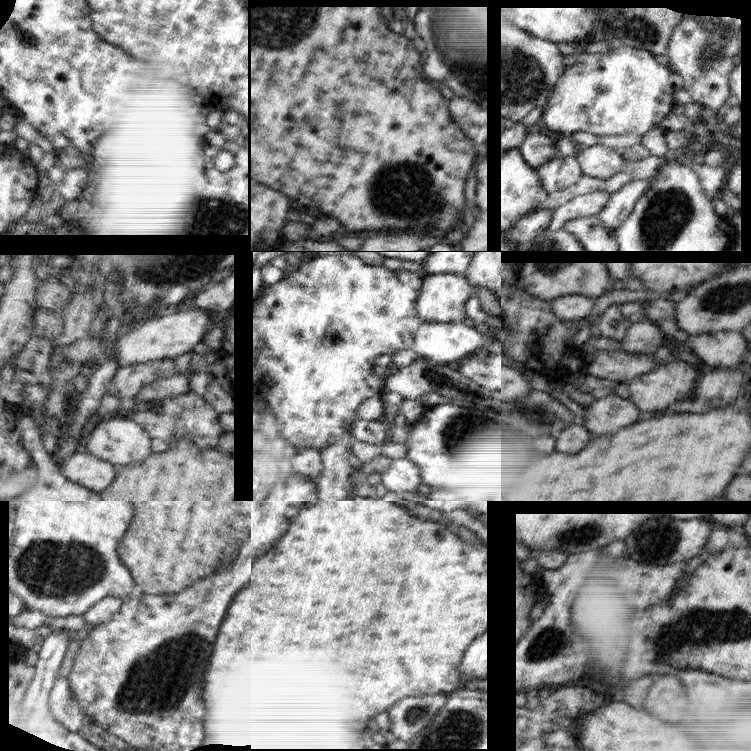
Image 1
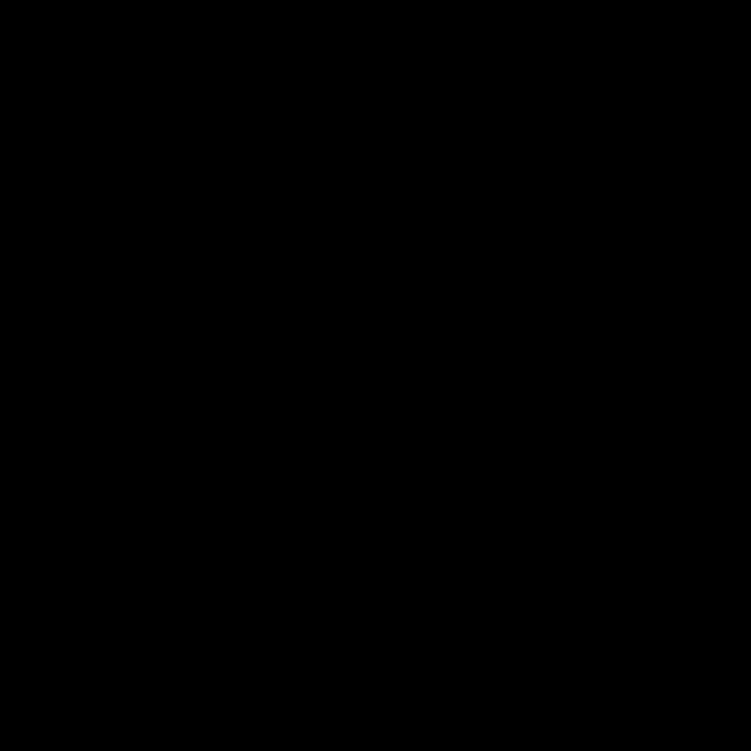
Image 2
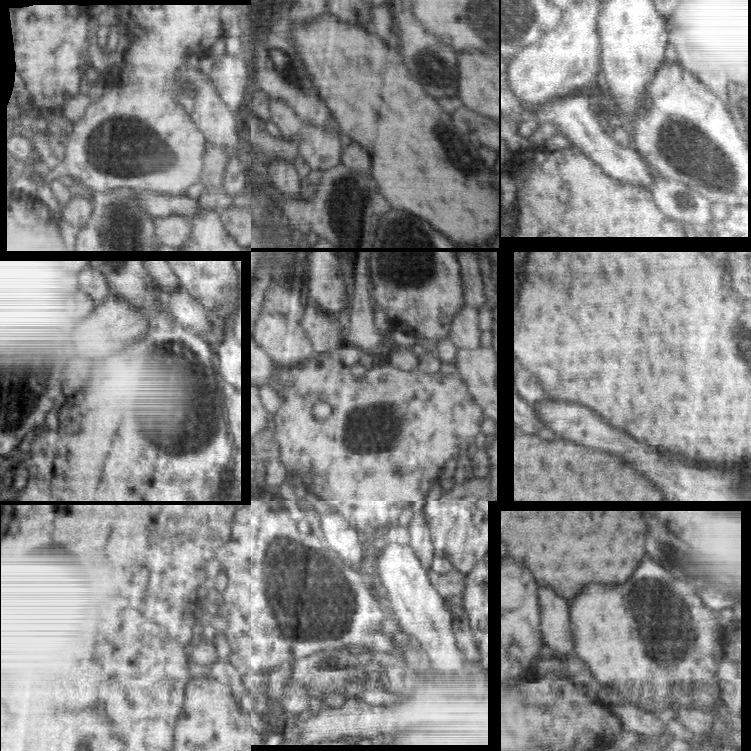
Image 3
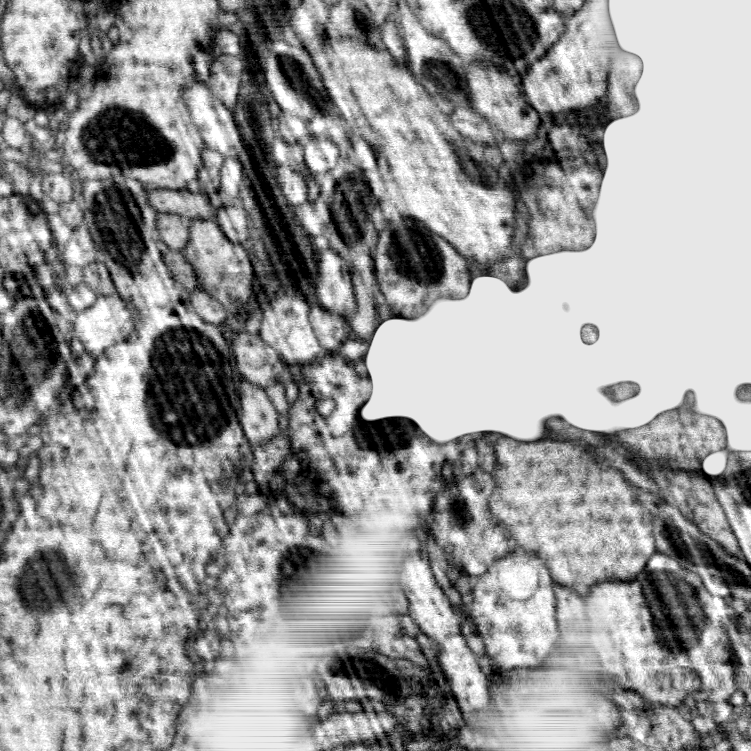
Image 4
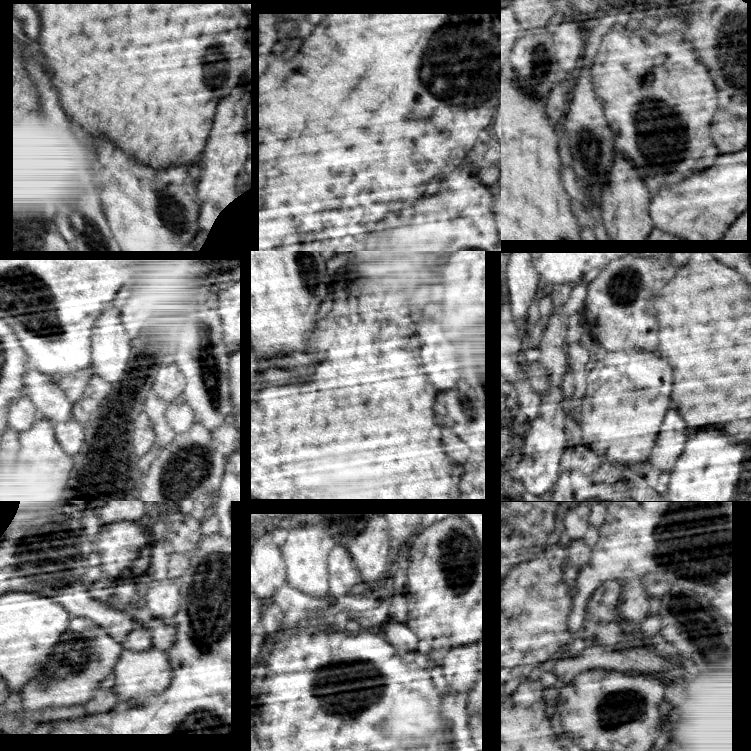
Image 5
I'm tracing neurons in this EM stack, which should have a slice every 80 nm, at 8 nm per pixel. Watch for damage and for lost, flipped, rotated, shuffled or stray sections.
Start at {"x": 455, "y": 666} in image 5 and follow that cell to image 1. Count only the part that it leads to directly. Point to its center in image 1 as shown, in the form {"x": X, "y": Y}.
{"x": 402, "y": 476}

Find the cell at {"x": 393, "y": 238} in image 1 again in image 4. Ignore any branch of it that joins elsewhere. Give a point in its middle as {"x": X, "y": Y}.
{"x": 259, "y": 420}

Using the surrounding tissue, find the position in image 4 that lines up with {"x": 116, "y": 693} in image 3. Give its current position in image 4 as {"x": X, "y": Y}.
{"x": 116, "y": 690}

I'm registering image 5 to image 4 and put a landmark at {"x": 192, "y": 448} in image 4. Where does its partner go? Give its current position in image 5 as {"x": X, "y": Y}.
{"x": 440, "y": 106}

